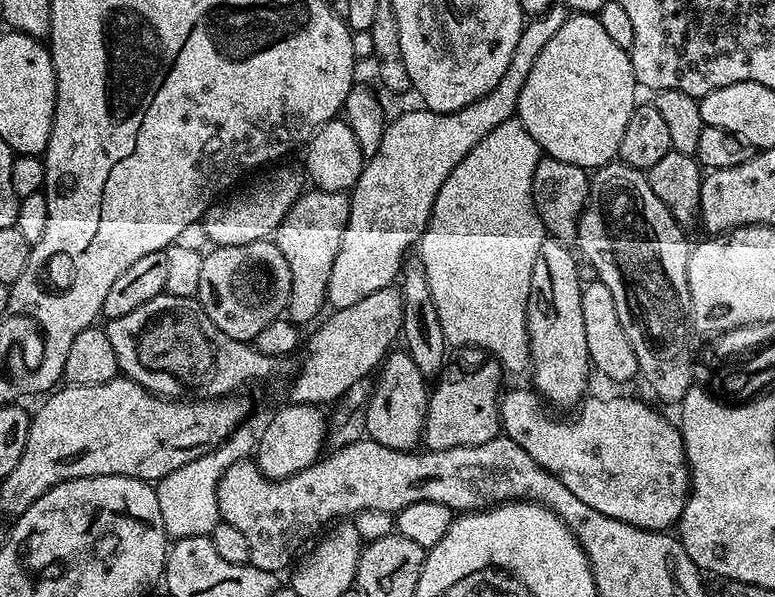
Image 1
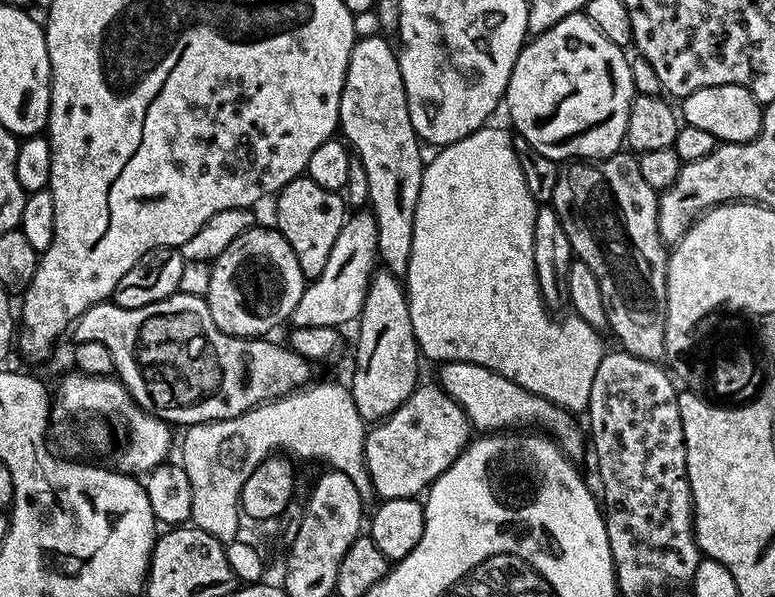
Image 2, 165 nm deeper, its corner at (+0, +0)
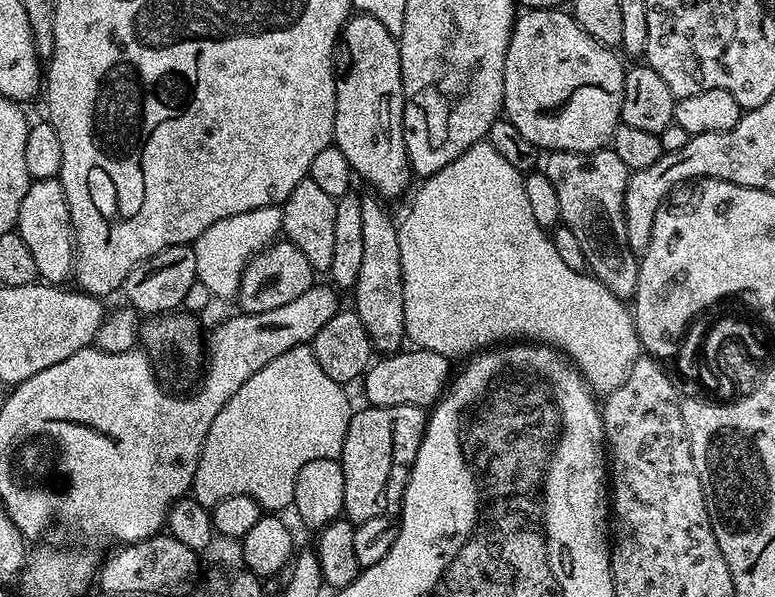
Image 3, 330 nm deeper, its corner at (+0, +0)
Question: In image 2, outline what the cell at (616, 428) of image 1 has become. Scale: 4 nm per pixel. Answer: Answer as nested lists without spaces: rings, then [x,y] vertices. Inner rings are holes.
[[[450,360],[441,363],[439,368],[440,389],[450,398],[454,398],[458,406],[462,406],[469,425],[477,433],[491,434],[527,426],[551,436],[569,457],[576,458],[586,448],[585,437],[584,440],[580,437],[580,432],[576,429],[577,417],[573,413],[559,408],[557,404],[538,394],[530,394],[530,390],[522,390],[518,382],[510,382],[510,378],[502,378],[502,374],[494,374],[494,370],[486,370],[486,366],[478,366],[474,362]]]

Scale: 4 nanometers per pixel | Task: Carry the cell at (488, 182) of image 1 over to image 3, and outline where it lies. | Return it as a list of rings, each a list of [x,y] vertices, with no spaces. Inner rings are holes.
[[[481,142],[470,146],[454,162],[442,166],[433,176],[423,181],[420,193],[412,200],[412,212],[408,212],[398,224],[400,234],[400,253],[402,254],[402,290],[404,291],[404,334],[409,345],[426,350],[434,350],[434,354],[442,354],[449,358],[456,356],[467,357],[469,354],[479,353],[481,350],[491,349],[505,342],[535,342],[538,344],[551,344],[553,348],[560,349],[582,373],[588,387],[596,394],[612,392],[628,378],[628,372],[634,366],[634,362],[640,359],[642,349],[640,339],[636,333],[636,321],[629,305],[617,298],[605,284],[594,282],[591,275],[584,272],[575,272],[562,262],[558,250],[554,250],[554,242],[551,235],[534,219],[530,211],[530,205],[524,189],[524,176],[494,146]]]

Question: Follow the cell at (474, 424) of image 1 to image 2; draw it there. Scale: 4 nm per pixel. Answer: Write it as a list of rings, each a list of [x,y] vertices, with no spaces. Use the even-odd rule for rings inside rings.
[[[421,383],[385,420],[373,423],[364,438],[364,461],[372,479],[372,491],[381,501],[394,498],[416,498],[433,484],[468,447],[470,425],[462,406],[440,389],[439,383]]]

